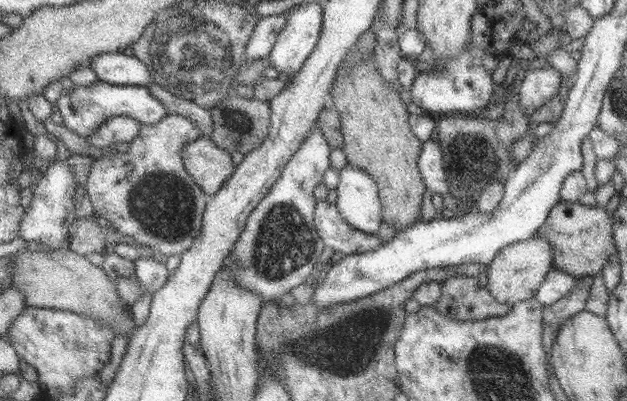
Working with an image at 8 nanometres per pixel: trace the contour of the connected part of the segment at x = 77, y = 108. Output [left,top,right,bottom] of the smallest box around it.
[57,82,169,138]

